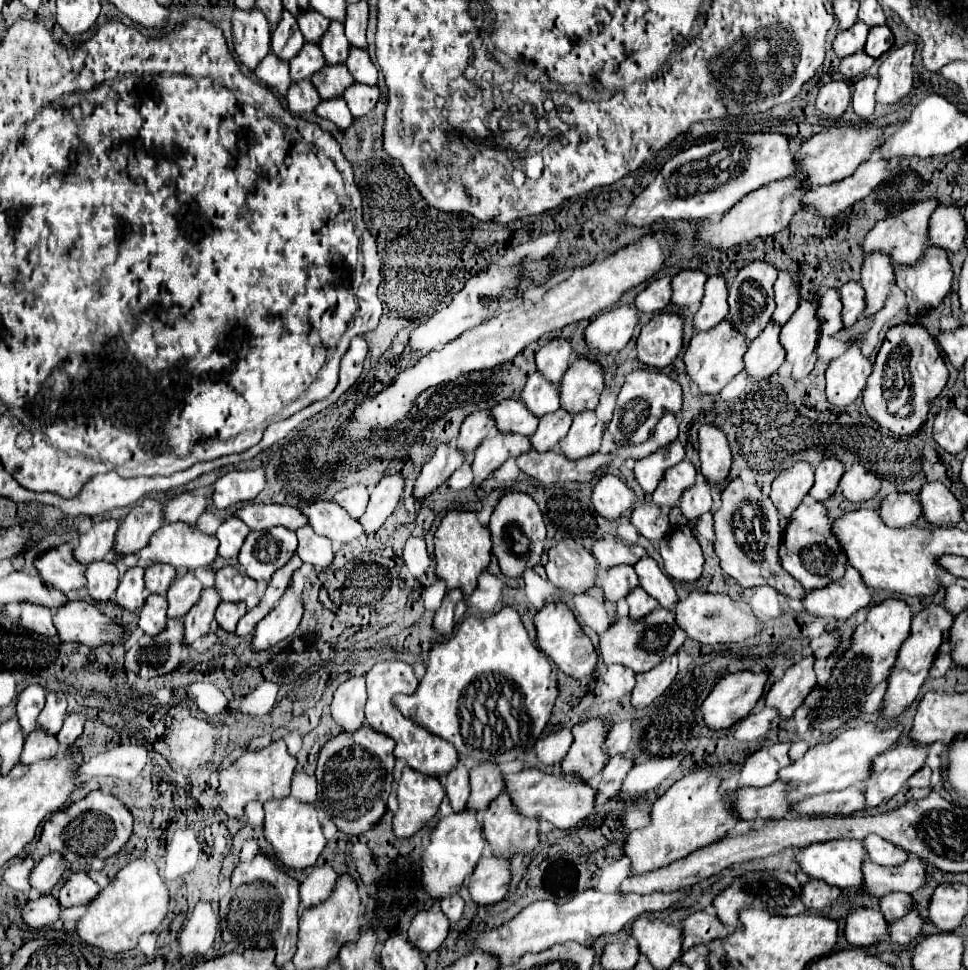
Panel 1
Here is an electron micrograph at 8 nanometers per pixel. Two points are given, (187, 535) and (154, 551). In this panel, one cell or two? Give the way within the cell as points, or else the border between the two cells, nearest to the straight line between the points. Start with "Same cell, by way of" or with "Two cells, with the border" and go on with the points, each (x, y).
Same cell, by way of (185, 555)

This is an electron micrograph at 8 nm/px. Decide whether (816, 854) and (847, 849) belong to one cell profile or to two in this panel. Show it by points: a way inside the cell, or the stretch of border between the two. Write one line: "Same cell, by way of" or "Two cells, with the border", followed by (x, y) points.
Same cell, by way of (831, 855)

